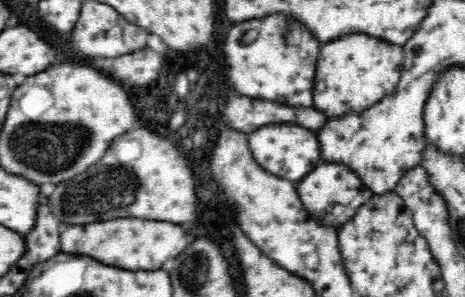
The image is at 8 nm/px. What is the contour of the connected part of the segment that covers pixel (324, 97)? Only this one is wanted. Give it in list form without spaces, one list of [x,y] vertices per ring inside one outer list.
[[[353,33],[321,44],[314,78],[313,104],[326,111],[330,119],[342,117],[350,111],[370,108],[381,98],[390,96],[396,90],[404,70],[405,50],[402,45],[370,34]]]

